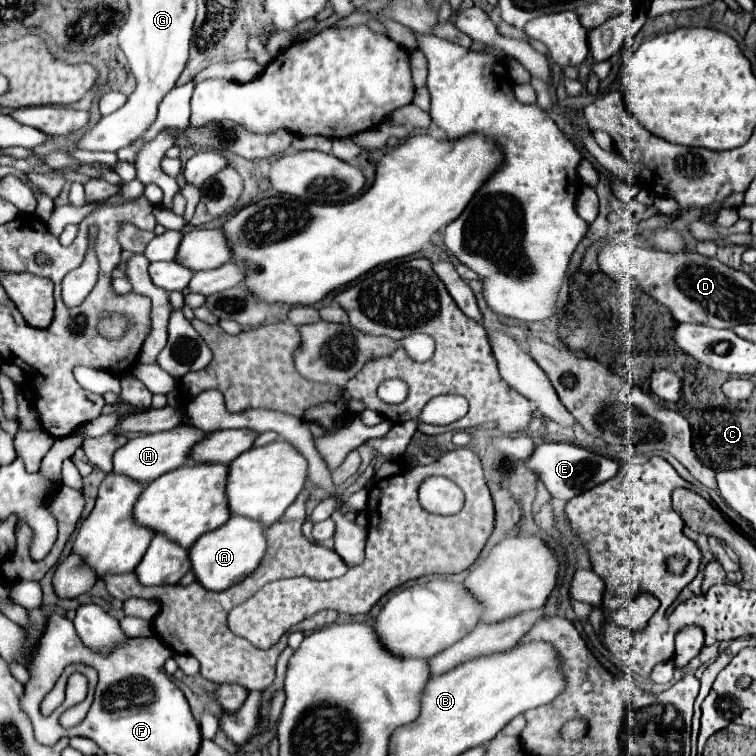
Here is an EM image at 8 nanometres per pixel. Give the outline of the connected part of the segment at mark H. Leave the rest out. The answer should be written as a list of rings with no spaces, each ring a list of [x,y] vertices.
[[[179,424],[171,430],[157,432],[157,434],[137,436],[115,452],[115,456],[113,456],[115,472],[125,474],[137,482],[153,482],[161,474],[183,466],[191,458],[191,444],[197,444],[199,440],[203,440],[203,436],[207,436],[207,434],[199,432],[199,428],[189,426],[189,424]]]

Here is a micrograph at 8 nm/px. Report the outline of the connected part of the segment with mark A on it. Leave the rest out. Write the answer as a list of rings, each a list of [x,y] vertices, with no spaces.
[[[231,516],[227,524],[221,528],[203,534],[191,548],[191,566],[197,576],[197,582],[203,584],[207,590],[227,590],[233,584],[241,582],[245,576],[249,576],[263,560],[265,556],[265,526],[259,524],[257,520],[243,518],[243,516]]]

